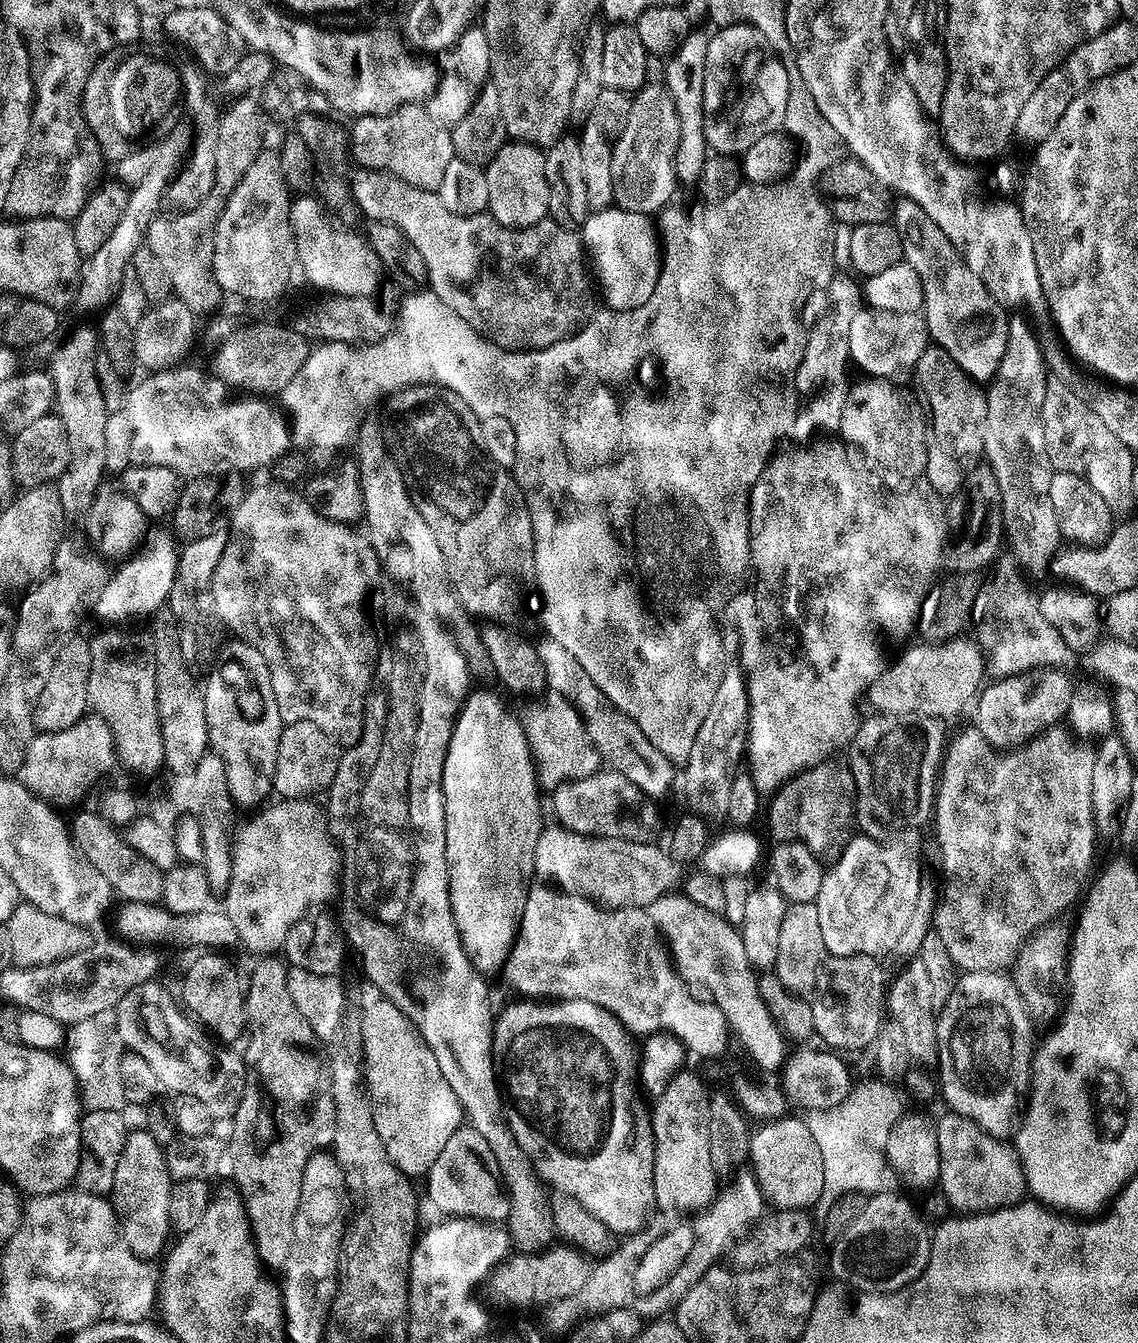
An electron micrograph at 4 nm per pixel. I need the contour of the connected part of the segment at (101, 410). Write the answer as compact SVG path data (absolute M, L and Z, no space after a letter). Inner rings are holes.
M80 328L53 354L50 367L56 395L54 415L62 422L68 447L68 465L56 488L69 521L79 521L87 516L106 477L106 422L110 410L104 401L102 382L96 378L96 356L98 360L97 329Z

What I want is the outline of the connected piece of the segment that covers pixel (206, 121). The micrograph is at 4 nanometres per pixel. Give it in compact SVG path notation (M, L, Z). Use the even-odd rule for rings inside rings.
M195 70L196 72L184 72L182 76L182 84L186 89L186 96L188 92L188 108L193 115L194 124L196 126L196 132L194 128L194 135L191 137L190 151L180 169L176 173L176 177L173 178L170 183L168 183L168 191L166 193L166 204L167 207L172 207L176 209L177 213L189 212L197 208L202 201L206 198L206 194L210 194L210 186L214 186L214 174L216 173L216 163L214 162L214 150L218 146L218 126L220 125L221 113L216 112L216 108L212 105L212 100L208 97L208 90L204 86L204 79L206 79L205 73L200 70Z

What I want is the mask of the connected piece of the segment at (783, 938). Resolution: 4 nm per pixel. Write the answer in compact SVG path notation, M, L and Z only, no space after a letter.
M788 904L782 914L782 931L778 933L778 958L774 975L786 990L793 993L814 1014L815 1035L825 1040L829 1049L837 1053L856 1052L876 1043L882 1023L882 1011L886 1006L886 976L880 969L881 961L874 956L839 956L826 950L822 942L822 925L818 923L818 910L815 904Z

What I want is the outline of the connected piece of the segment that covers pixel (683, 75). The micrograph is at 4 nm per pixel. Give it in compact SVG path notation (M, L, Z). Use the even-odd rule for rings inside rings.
M689 31L671 56L667 57L663 85L667 88L678 112L678 148L676 150L676 179L681 185L699 185L704 159L710 155L704 141L704 107L702 106L702 78L706 64L706 46L709 33Z

